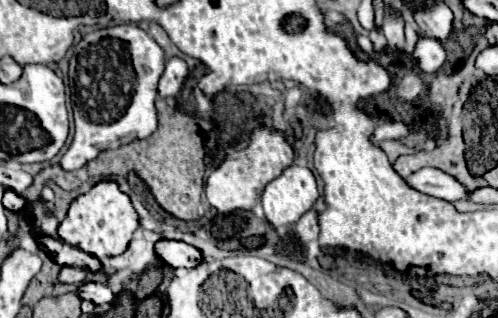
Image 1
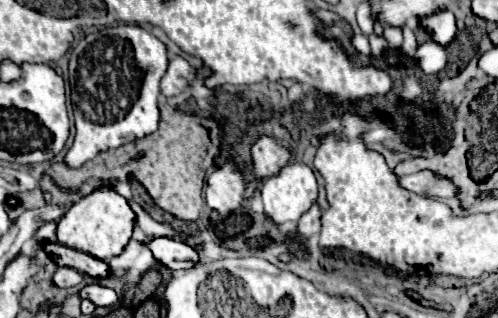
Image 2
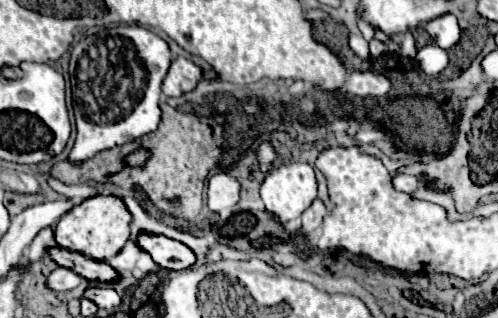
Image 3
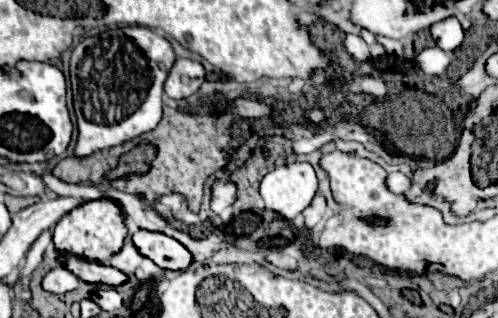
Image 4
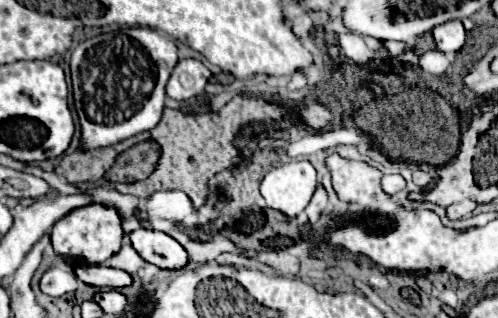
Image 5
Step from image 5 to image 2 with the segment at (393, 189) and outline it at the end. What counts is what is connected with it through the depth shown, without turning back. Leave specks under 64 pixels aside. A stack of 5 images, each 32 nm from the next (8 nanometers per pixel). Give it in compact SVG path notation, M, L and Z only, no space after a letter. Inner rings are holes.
M420 170L418 174L402 176L400 184L406 190L418 192L418 194L426 192L430 196L440 196L440 198L458 198L458 194L460 194L458 186L450 178L440 176L440 174L432 172L432 170Z

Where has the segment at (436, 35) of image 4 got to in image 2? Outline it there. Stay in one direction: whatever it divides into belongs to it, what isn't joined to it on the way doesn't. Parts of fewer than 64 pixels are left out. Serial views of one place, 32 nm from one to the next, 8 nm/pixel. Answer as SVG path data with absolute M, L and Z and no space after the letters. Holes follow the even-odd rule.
M446 8L444 10L438 10L438 12L430 14L430 16L420 18L420 26L428 32L428 36L434 42L438 42L442 46L446 46L448 42L452 42L454 36L456 36L454 14L450 10L446 10Z

